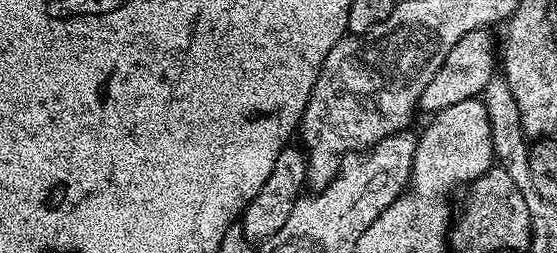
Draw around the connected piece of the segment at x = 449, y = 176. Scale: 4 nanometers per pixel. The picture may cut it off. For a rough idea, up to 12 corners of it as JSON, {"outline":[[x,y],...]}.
{"outline":[[482,98],[438,112],[410,186],[443,199],[493,166]]}

